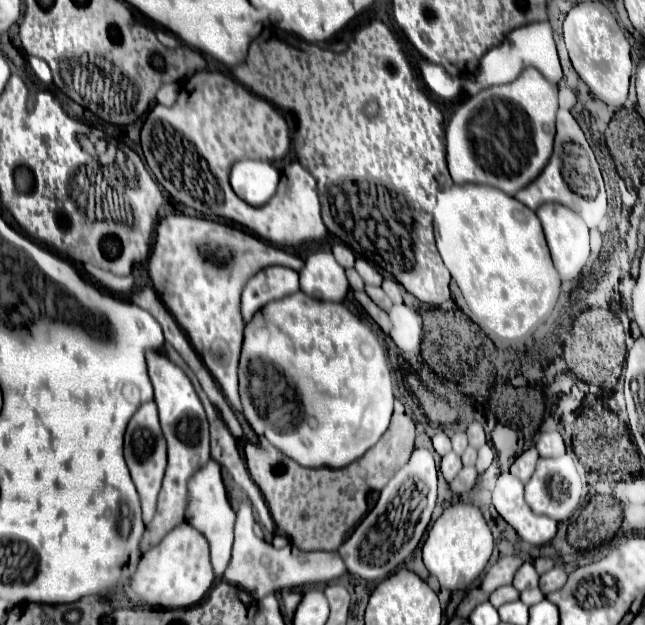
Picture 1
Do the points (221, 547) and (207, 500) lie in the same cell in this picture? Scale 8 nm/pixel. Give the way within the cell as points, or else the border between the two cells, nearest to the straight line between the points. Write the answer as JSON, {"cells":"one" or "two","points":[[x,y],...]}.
{"cells":"one","points":[[221,524]]}

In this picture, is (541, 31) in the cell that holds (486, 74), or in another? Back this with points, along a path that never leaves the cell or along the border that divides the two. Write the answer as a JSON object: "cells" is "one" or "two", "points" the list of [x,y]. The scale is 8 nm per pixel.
{"cells":"one","points":[[514,55]]}

